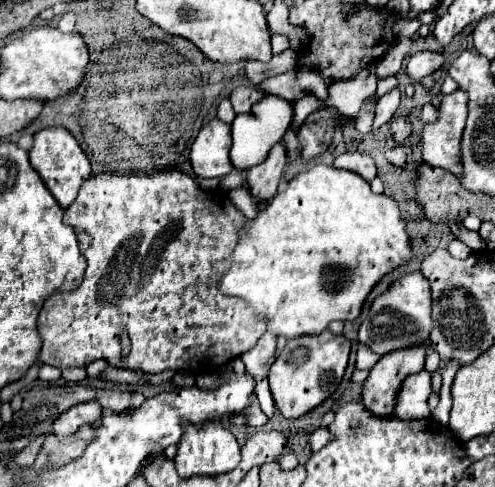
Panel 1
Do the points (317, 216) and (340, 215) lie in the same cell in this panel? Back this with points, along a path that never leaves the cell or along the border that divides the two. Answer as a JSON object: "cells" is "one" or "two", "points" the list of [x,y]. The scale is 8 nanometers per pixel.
{"cells":"one","points":[[329,213]]}

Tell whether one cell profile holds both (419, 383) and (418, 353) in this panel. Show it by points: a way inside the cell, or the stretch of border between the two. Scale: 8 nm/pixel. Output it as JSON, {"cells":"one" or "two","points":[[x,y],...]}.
{"cells":"two","points":[[393,414],[394,405],[397,405],[398,391],[402,388],[402,381],[405,381],[406,377],[412,376],[412,373],[419,373],[424,369]]}

